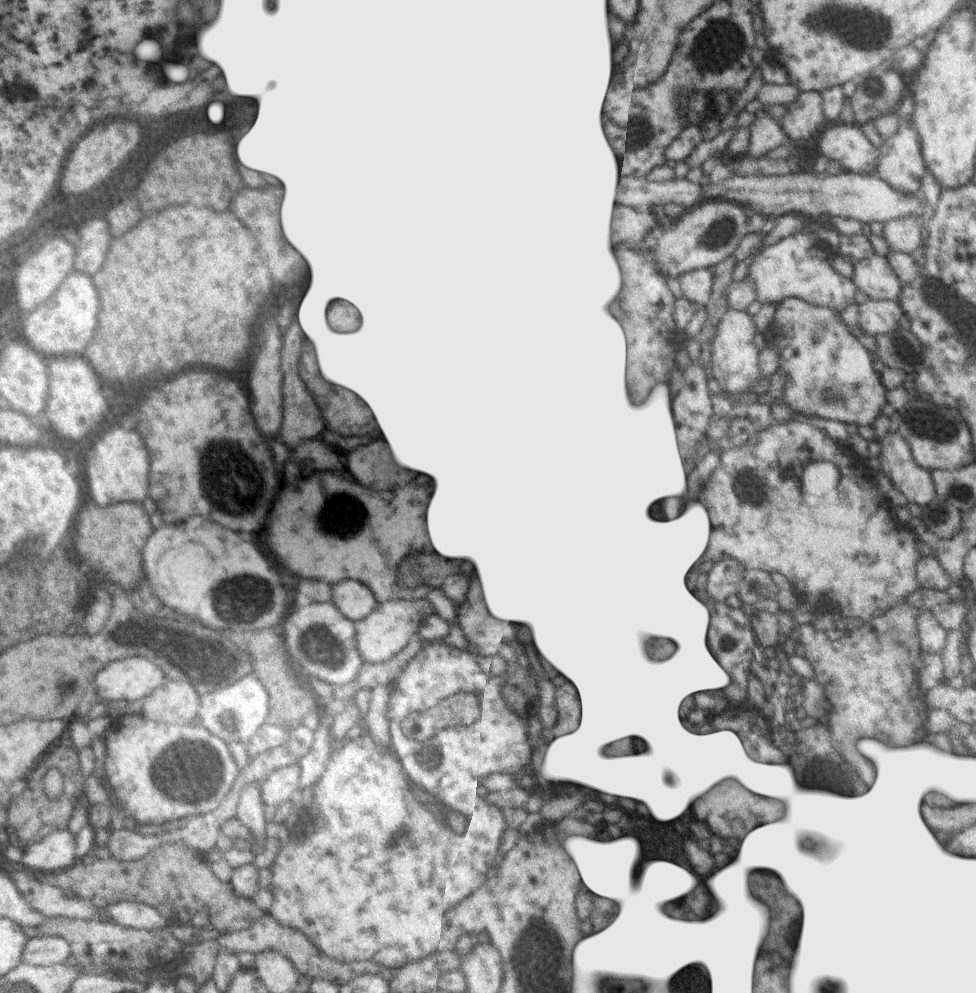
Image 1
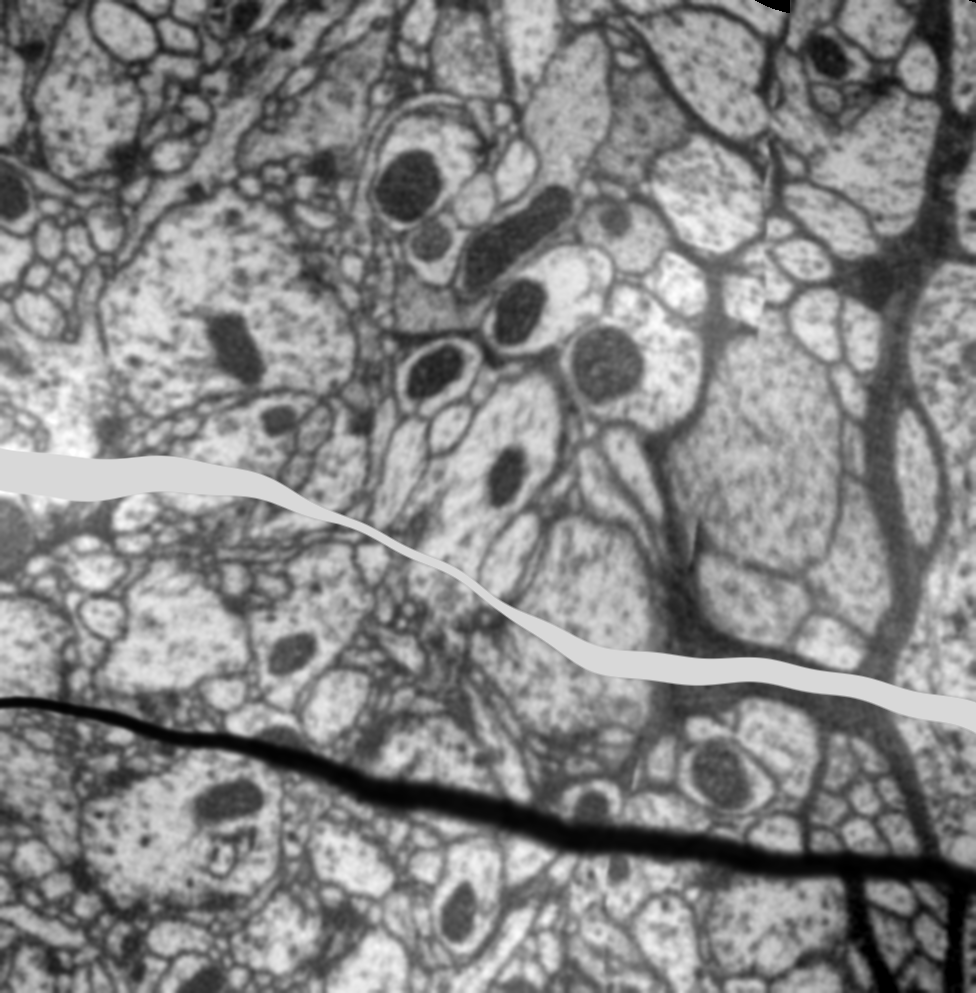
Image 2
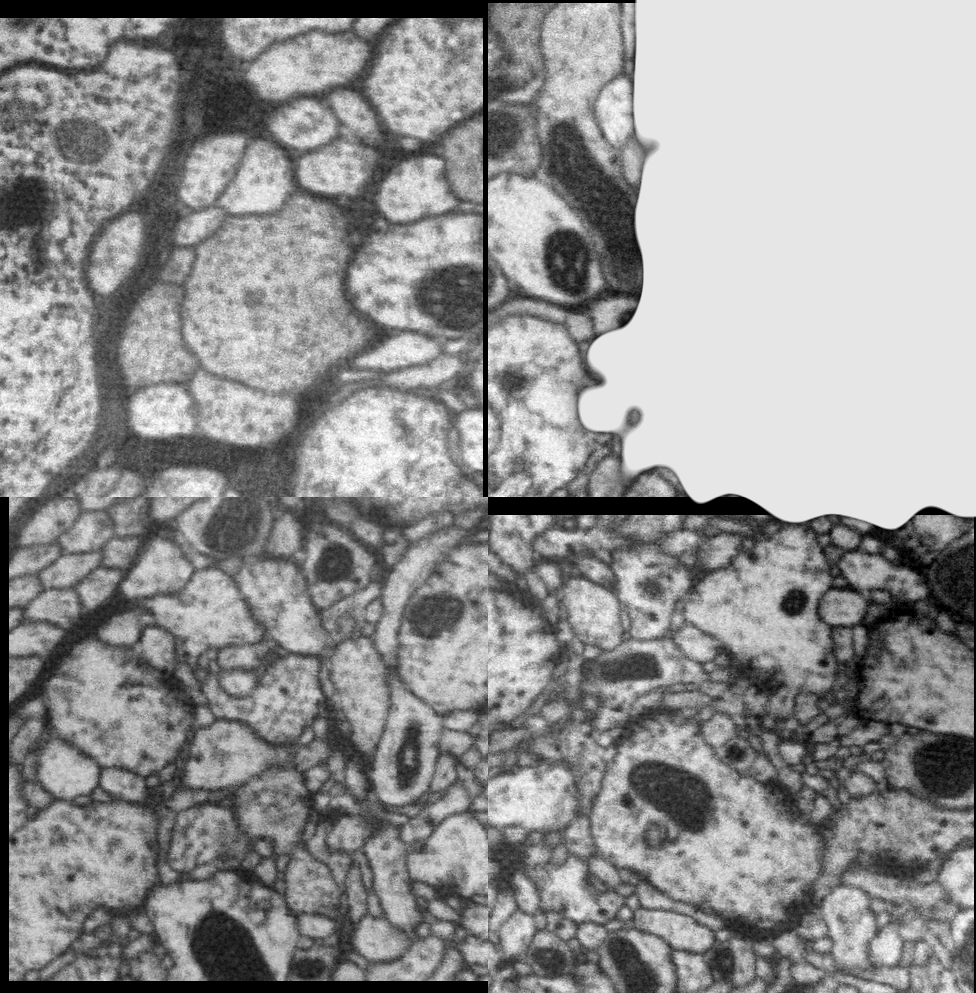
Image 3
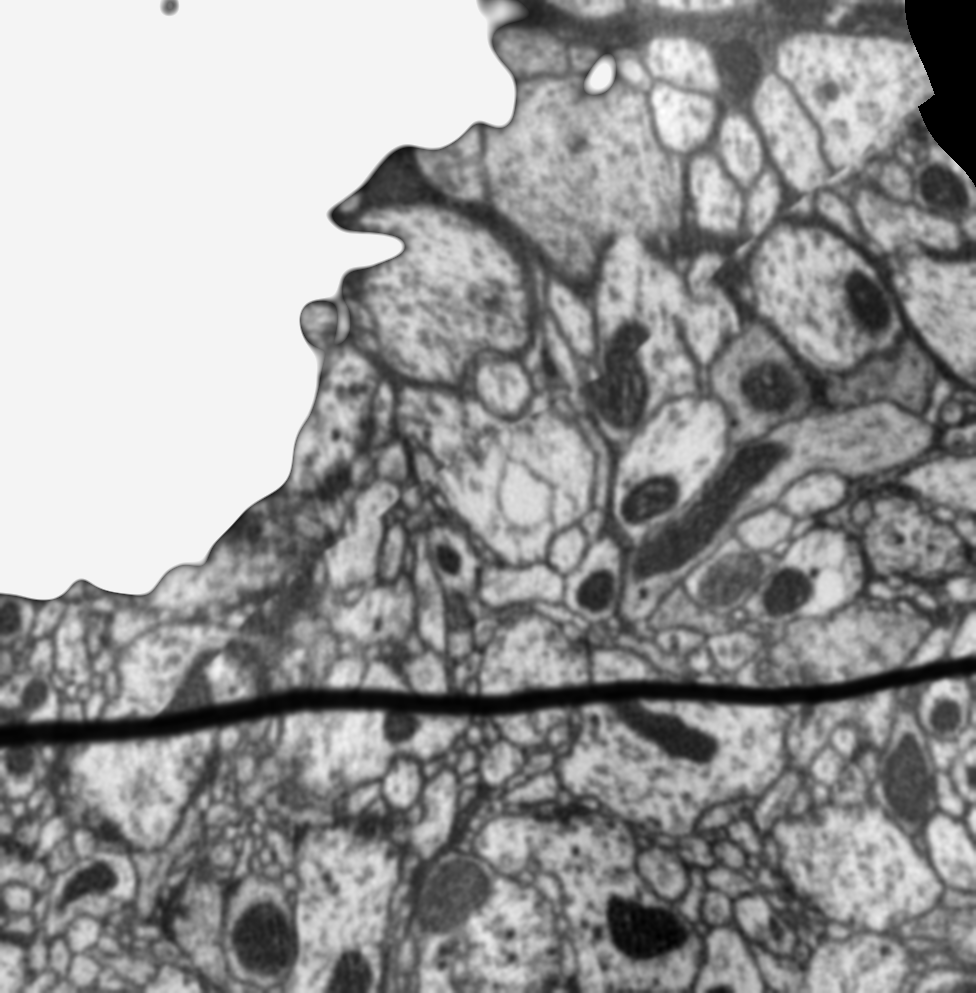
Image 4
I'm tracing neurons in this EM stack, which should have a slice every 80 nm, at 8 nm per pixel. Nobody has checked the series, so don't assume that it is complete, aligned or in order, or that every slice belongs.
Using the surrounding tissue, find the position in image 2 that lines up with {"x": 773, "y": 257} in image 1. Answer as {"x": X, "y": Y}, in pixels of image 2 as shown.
{"x": 402, "y": 957}

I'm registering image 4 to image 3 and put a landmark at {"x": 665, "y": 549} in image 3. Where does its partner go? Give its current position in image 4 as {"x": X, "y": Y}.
{"x": 429, "y": 629}

